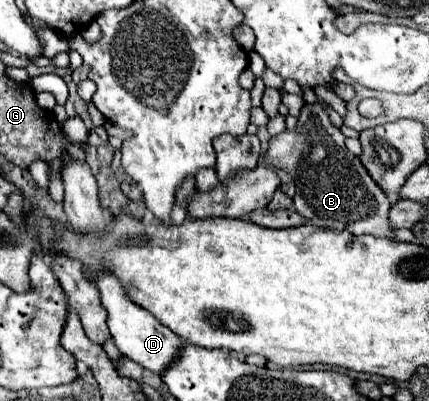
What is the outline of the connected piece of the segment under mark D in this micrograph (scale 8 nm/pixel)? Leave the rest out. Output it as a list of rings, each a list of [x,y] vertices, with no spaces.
[[[103,272],[97,276],[97,288],[101,292],[101,302],[109,314],[107,324],[109,324],[111,336],[115,340],[115,346],[121,350],[121,354],[155,374],[163,374],[171,366],[171,362],[179,358],[179,352],[185,346],[185,340],[179,338],[173,330],[169,330],[165,324],[161,324],[151,312],[133,304],[127,298],[121,282],[115,280],[115,276],[111,276],[109,272]]]

